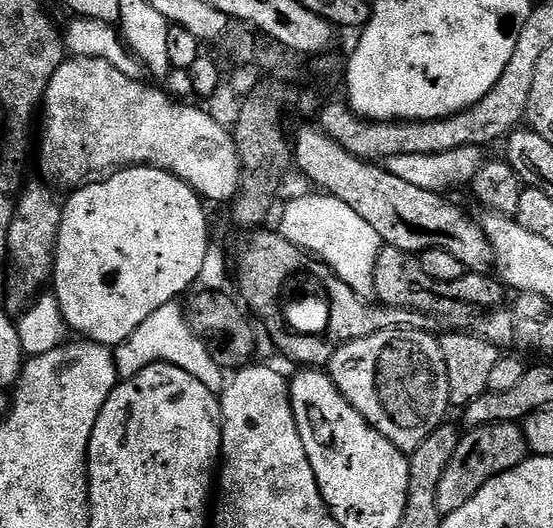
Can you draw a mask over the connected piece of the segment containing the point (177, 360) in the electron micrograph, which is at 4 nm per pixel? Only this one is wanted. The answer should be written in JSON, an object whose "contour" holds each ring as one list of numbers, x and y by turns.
{"contour":[[178,302,157,309,153,317,145,320,124,343,114,348,113,352,116,373,120,380,132,379,138,371,154,363,168,363,177,365,177,369,185,369,190,375,197,377,197,381,201,381,201,385,205,385,210,391,218,392,225,383,224,368,217,366,207,351,207,346,192,333,184,308]]}

